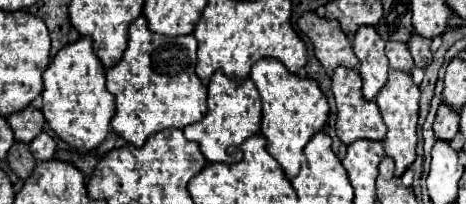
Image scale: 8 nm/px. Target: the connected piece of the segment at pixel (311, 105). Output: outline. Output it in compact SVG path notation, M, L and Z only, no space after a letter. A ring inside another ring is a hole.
M266 59L258 61L252 67L250 79L254 81L260 101L262 101L262 137L266 139L268 153L280 163L284 175L288 179L296 177L300 171L300 165L304 161L304 147L316 135L322 131L326 119L328 119L328 101L324 93L318 89L316 81L302 79L298 75L292 75L286 71L286 67L280 61Z

